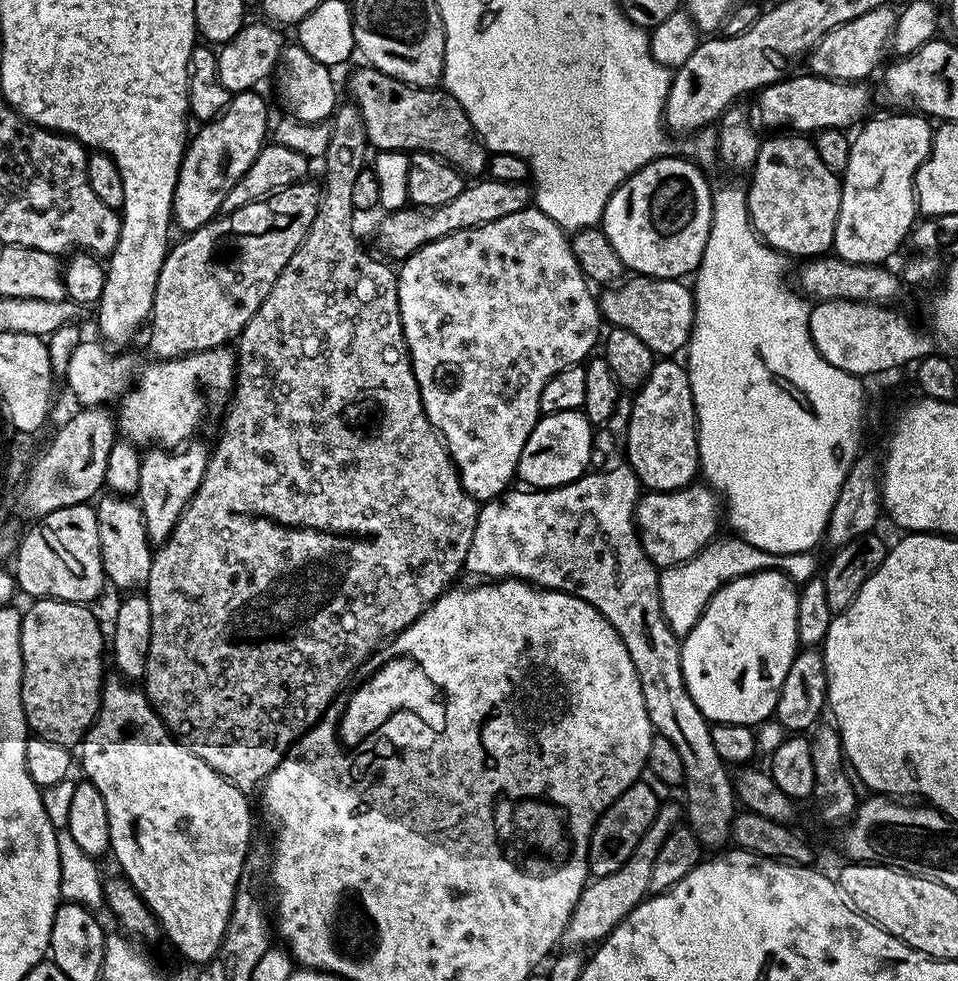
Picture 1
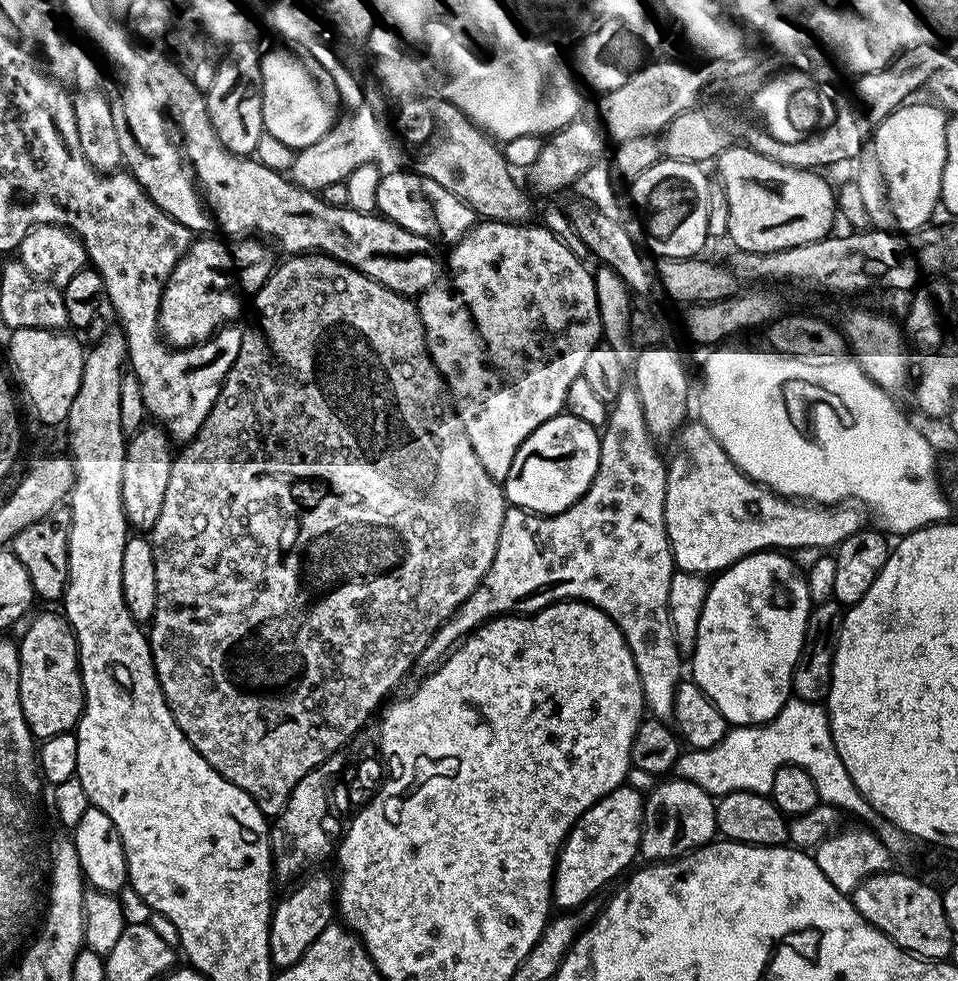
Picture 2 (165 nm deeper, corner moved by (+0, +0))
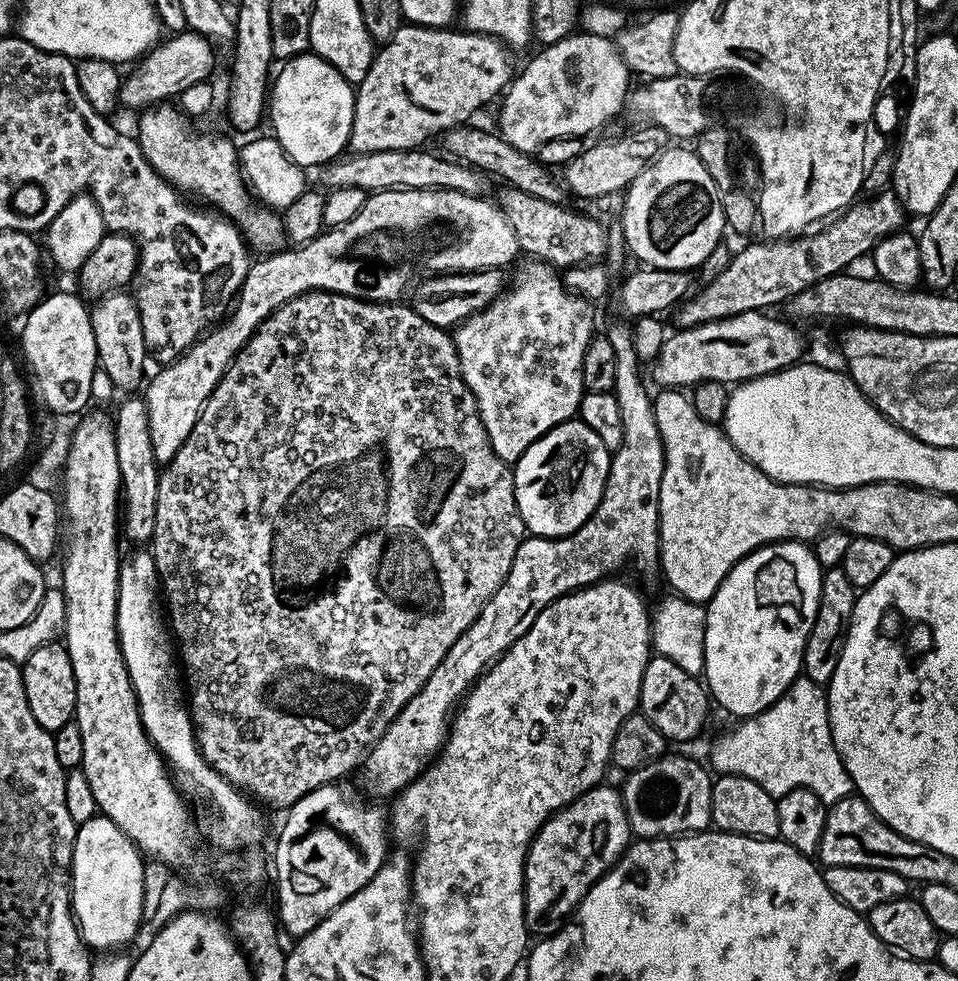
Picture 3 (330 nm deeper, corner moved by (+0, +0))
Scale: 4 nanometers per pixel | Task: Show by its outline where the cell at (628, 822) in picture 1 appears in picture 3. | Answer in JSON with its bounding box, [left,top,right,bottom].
[524,782,630,937]

